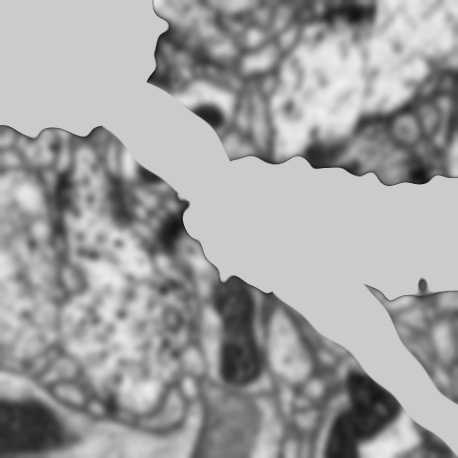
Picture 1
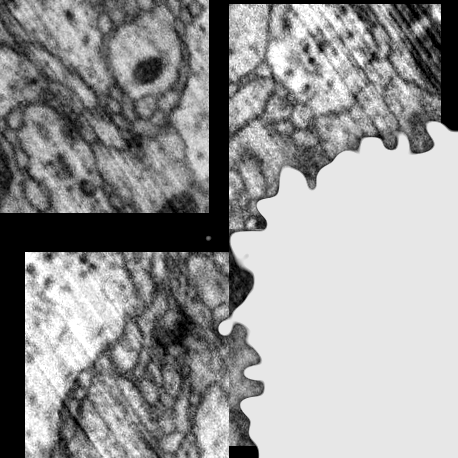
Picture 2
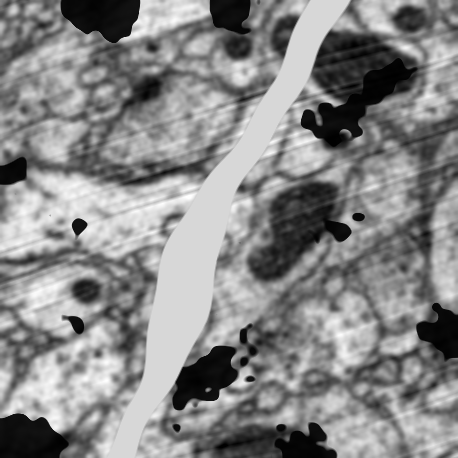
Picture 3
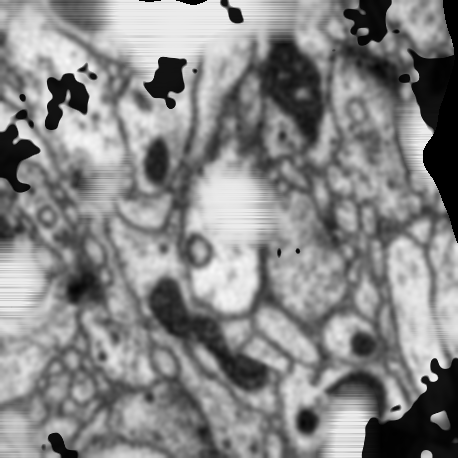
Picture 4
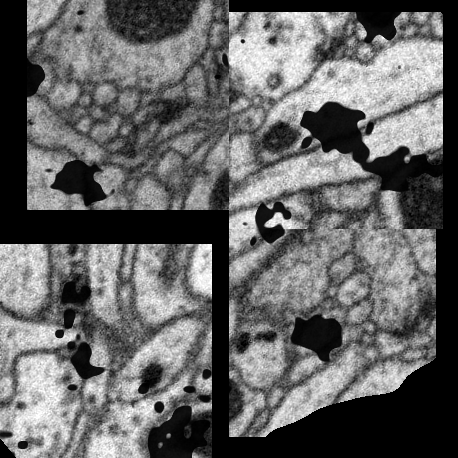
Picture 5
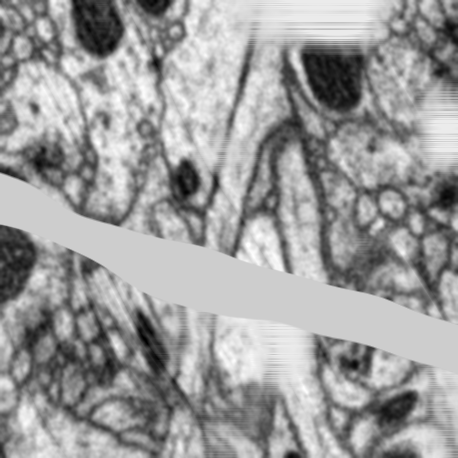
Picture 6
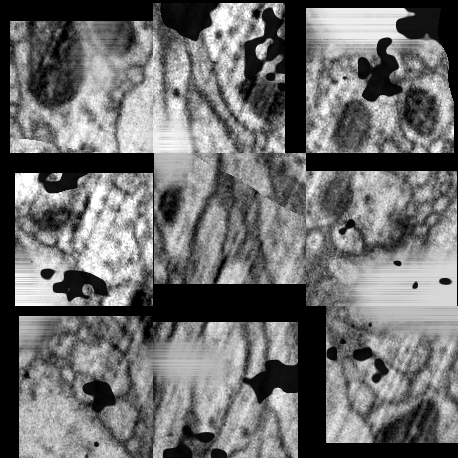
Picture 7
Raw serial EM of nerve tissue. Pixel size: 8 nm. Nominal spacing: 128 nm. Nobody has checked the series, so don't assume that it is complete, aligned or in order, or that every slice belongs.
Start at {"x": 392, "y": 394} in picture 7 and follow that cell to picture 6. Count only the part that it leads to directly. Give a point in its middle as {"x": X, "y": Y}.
{"x": 353, "y": 397}

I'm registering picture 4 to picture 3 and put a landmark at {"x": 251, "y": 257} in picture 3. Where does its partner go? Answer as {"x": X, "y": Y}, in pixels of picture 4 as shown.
{"x": 179, "y": 280}

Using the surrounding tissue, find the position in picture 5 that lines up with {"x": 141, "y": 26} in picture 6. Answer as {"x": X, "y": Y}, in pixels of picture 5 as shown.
{"x": 347, "y": 18}

